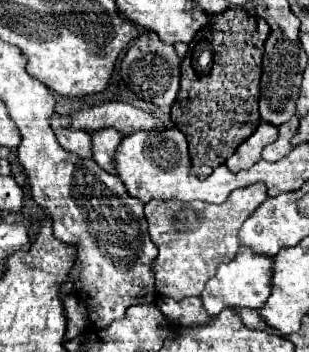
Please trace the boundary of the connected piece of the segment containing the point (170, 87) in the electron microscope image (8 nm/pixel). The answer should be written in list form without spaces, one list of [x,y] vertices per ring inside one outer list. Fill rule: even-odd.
[[[145,32],[131,42],[125,58],[121,60],[121,78],[139,98],[153,102],[159,108],[169,108],[179,92],[179,64],[181,60],[173,46],[161,42],[155,32]]]

